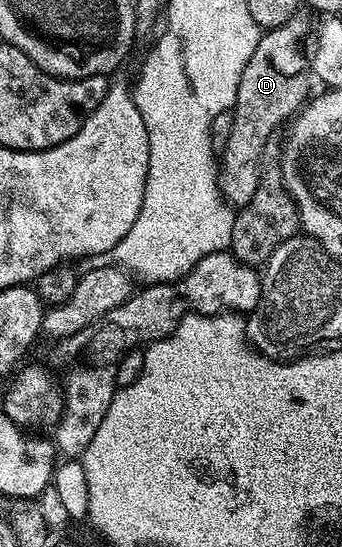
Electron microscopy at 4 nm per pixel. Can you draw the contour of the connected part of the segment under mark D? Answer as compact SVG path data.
M295 18L279 28L263 31L258 37L256 50L252 50L252 58L248 58L248 66L244 66L244 74L240 74L240 86L236 90L236 102L233 106L232 134L228 134L228 142L220 150L217 161L218 193L231 209L242 208L260 191L258 184L258 163L266 152L266 143L274 136L274 131L285 125L307 103L310 92L310 80L302 71L307 71L308 60L302 57L302 48L298 43L302 40L301 19Z

